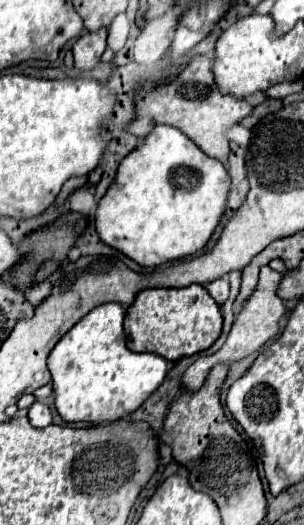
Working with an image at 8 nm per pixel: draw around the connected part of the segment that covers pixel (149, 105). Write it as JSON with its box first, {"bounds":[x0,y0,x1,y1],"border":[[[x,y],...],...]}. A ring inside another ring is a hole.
{"bounds":[126,56,252,158],"border":[[[192,56],[186,68],[168,82],[142,82],[134,98],[134,106],[136,116],[126,128],[130,134],[144,138],[152,132],[152,126],[168,124],[184,132],[190,140],[196,142],[198,148],[202,148],[212,158],[226,158],[230,154],[226,130],[252,112],[252,106],[246,100],[220,94],[218,86],[214,84],[212,62],[204,56]]]}

